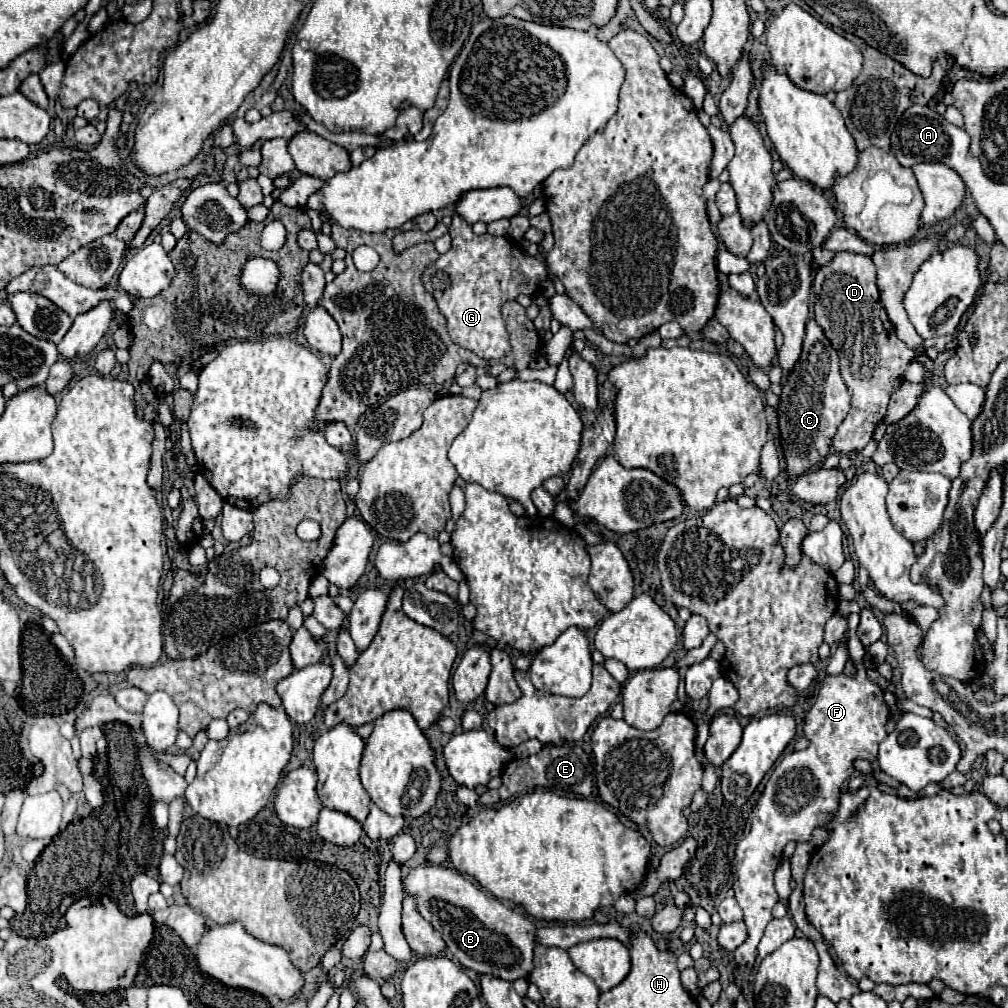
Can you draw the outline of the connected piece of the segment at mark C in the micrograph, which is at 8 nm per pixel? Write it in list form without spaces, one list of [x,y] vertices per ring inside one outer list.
[[[810,318],[806,324],[802,356],[794,368],[794,374],[782,380],[782,396],[778,408],[782,450],[790,476],[800,476],[808,468],[822,464],[832,446],[832,436],[836,434],[838,424],[846,418],[848,410],[850,394],[840,378],[838,354],[822,334],[822,328],[814,322],[814,318]]]

